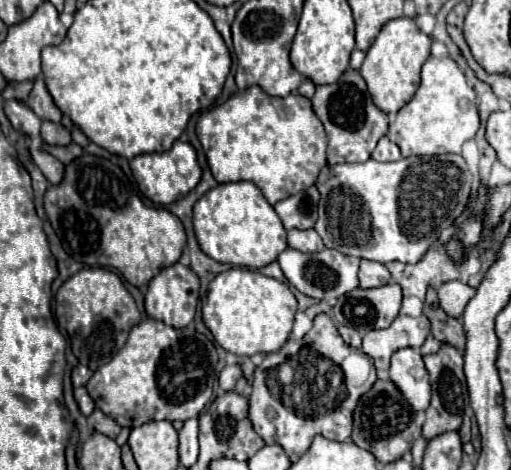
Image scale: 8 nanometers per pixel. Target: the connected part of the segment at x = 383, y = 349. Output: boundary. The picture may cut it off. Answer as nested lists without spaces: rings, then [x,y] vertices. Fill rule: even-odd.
[[[398,315],[386,329],[372,329],[362,339],[362,349],[374,359],[376,369],[388,369],[394,351],[412,347],[420,349],[430,335],[430,323],[426,317]]]

